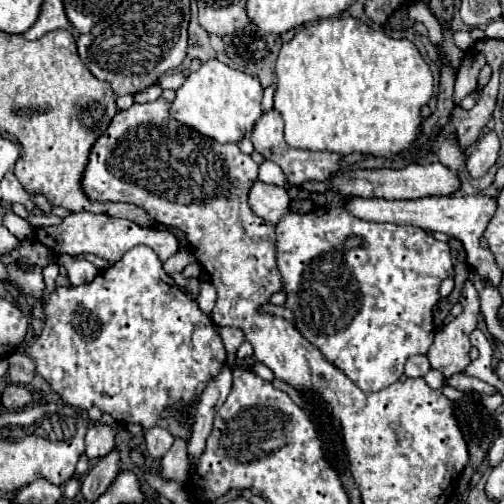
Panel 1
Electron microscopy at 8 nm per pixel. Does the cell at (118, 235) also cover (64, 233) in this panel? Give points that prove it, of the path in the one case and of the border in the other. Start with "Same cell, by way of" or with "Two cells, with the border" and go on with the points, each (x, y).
Same cell, by way of (105, 237), (88, 219)

